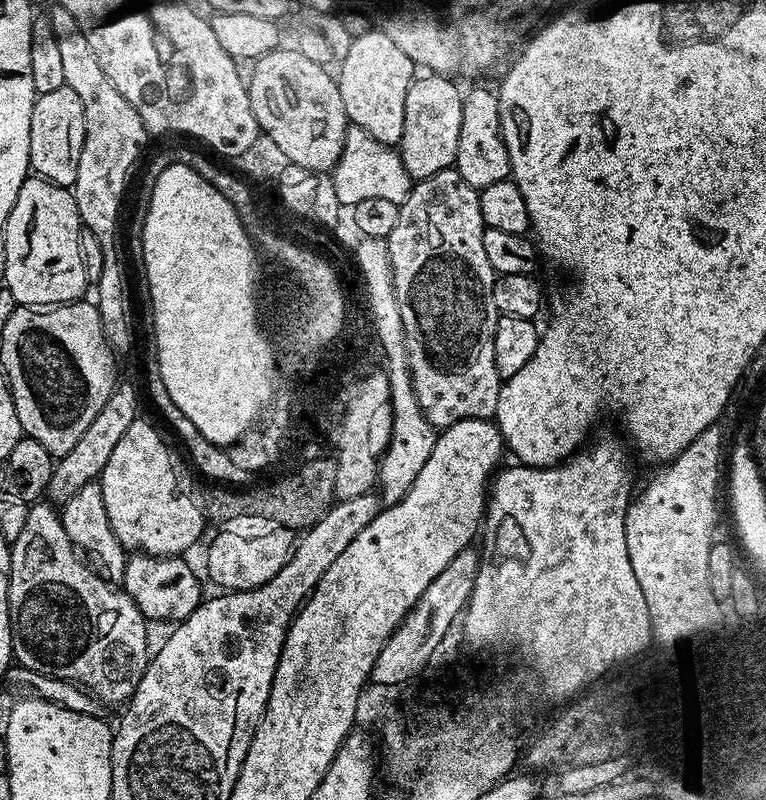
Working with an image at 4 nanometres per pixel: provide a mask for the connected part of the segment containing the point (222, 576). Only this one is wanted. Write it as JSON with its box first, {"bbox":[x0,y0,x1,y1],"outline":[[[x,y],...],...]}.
{"bbox":[206,516,296,591],"outline":[[[245,516],[235,526],[224,526],[206,552],[206,572],[225,591],[254,589],[264,585],[282,568],[295,547],[296,534],[269,516]]]}

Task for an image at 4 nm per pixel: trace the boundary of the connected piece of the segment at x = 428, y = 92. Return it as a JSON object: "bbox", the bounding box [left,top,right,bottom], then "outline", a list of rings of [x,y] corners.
{"bbox":[398,74,464,181],"outline":[[[420,74],[406,94],[406,126],[398,151],[413,181],[425,180],[453,167],[458,154],[458,134],[462,130],[464,96],[444,74]]]}

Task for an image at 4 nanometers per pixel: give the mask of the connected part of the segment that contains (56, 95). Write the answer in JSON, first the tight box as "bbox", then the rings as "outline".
{"bbox":[30,86,86,189],"outline":[[[67,86],[50,90],[50,94],[39,94],[34,102],[34,114],[30,114],[30,158],[31,171],[43,180],[71,189],[78,178],[78,158],[82,158],[82,142],[86,138],[86,125],[82,114],[82,101],[78,94]]]}

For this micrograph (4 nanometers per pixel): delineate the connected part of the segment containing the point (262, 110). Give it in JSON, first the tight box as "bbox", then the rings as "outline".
{"bbox":[247,46,349,173],"outline":[[[281,46],[270,54],[259,56],[251,65],[252,77],[247,77],[250,110],[258,122],[261,133],[269,136],[286,154],[288,163],[297,164],[308,171],[331,173],[343,152],[344,139],[349,130],[346,106],[342,106],[342,94],[336,85],[337,77],[318,62],[310,62],[298,54],[295,46]]]}

